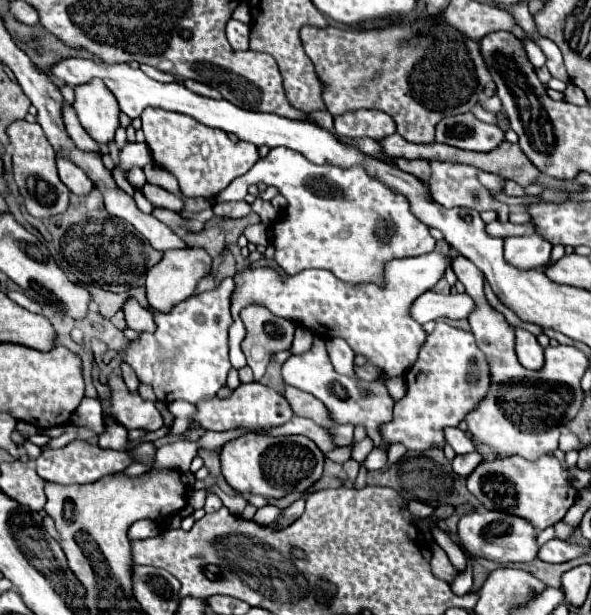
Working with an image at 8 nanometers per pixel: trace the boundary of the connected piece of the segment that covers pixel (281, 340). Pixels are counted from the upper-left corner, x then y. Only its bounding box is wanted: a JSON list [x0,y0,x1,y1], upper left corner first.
[241,305,295,381]

